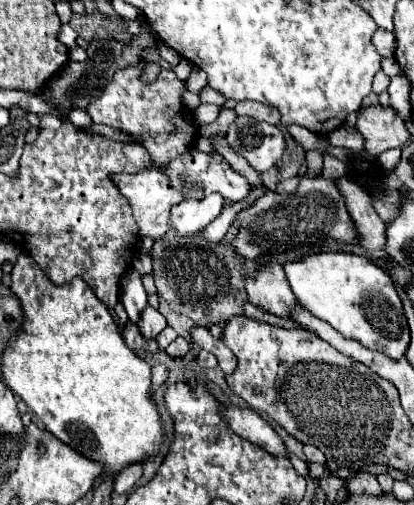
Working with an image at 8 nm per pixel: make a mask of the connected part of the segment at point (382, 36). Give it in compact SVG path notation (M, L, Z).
M376 29L374 35L372 35L372 45L374 45L374 49L376 49L382 57L394 57L396 37L394 37L390 31Z

